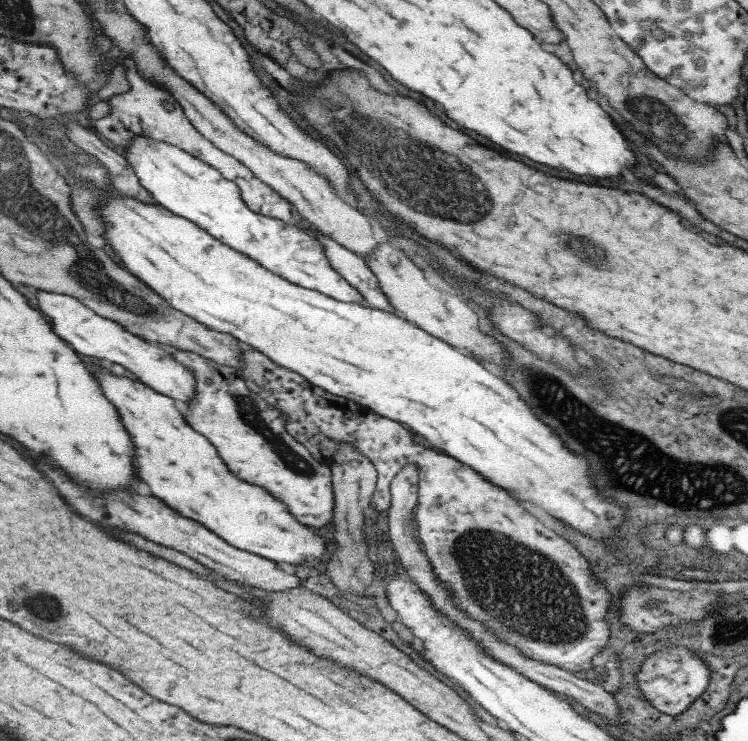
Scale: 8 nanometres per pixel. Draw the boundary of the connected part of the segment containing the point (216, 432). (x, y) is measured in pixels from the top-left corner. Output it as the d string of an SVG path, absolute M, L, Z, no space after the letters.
M163 344L160 346L167 348L171 357L175 358L175 361L181 363L182 366L189 370L195 370L196 390L198 390L196 397L188 404L182 405L187 421L197 430L201 430L201 434L205 434L217 446L217 450L221 450L221 458L225 458L224 462L228 463L232 473L239 475L241 479L245 479L247 482L265 487L265 490L268 490L271 495L281 499L281 502L285 503L289 510L296 515L297 520L304 523L305 526L315 529L325 527L329 531L331 526L335 524L336 508L332 466L321 464L320 459L314 458L306 446L297 442L289 434L286 426L288 416L280 408L269 404L259 394L253 392L237 368L221 366L219 362L213 362L212 359L205 358L201 354L195 354L195 352L185 352L185 350L179 350L177 347Z

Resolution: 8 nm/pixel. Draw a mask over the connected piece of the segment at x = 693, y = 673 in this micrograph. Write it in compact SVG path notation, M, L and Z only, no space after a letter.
M673 644L648 654L636 674L636 681L642 694L641 698L649 702L651 708L657 710L657 715L660 713L674 717L685 712L705 690L708 676L709 671L705 668L705 662L691 654L686 648L675 648Z

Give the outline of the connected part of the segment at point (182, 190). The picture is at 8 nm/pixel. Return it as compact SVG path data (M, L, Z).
M144 136L137 137L125 150L120 150L120 152L135 169L141 184L154 196L156 202L171 213L197 223L197 226L203 228L213 238L217 238L217 241L223 241L233 250L249 256L249 258L259 262L275 274L288 279L289 282L310 290L317 290L317 292L343 302L370 306L365 300L365 295L361 295L361 291L357 291L357 288L353 287L353 284L349 283L349 280L345 279L344 275L341 275L340 271L335 269L335 266L332 266L332 260L329 259L328 252L325 251L324 244L317 239L317 235L307 234L312 230L299 230L297 226L289 226L289 224L286 226L285 221L281 219L257 214L244 201L240 186L237 186L236 182L225 178L220 170L213 168L208 162L203 162L200 158L189 154L178 146Z

